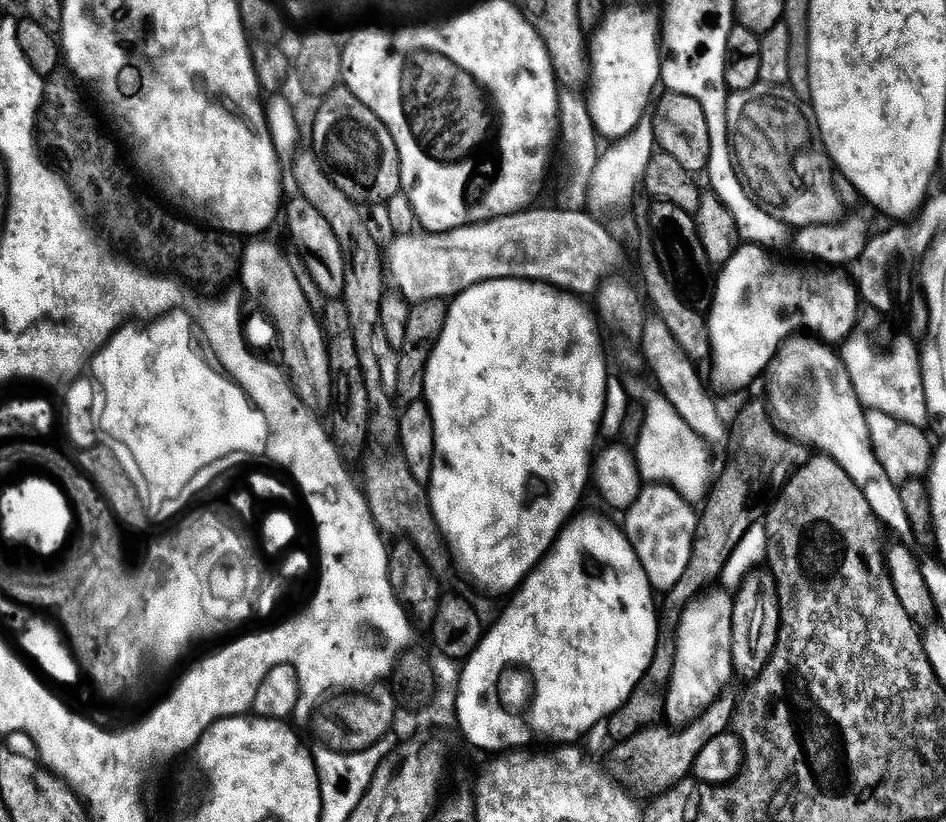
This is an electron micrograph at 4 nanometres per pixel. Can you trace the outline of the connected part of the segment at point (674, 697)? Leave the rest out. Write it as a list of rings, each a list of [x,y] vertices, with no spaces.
[[[713,592],[704,594],[704,602],[696,602],[693,611],[698,620],[687,620],[685,615],[677,619],[678,628],[674,638],[674,656],[668,678],[668,686],[664,700],[660,693],[647,688],[637,689],[631,701],[625,705],[622,713],[609,717],[608,727],[613,739],[623,740],[631,737],[638,730],[638,726],[651,725],[658,716],[664,702],[664,712],[669,725],[684,728],[696,721],[714,702],[718,694],[718,676],[716,674],[716,652],[718,650],[718,628],[726,610],[733,606],[731,597],[720,597]]]

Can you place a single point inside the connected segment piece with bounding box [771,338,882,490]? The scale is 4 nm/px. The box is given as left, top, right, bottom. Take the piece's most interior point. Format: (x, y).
(836, 424)

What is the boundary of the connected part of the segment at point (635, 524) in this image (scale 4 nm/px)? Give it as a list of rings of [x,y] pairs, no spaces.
[[[663,485],[641,487],[637,500],[622,516],[624,537],[630,542],[634,555],[640,559],[647,583],[651,584],[657,593],[661,592],[660,594],[671,592],[681,579],[687,577],[689,556],[692,553],[694,533],[697,528],[695,519],[688,520],[682,512],[675,516],[664,505],[675,498],[674,490]]]

